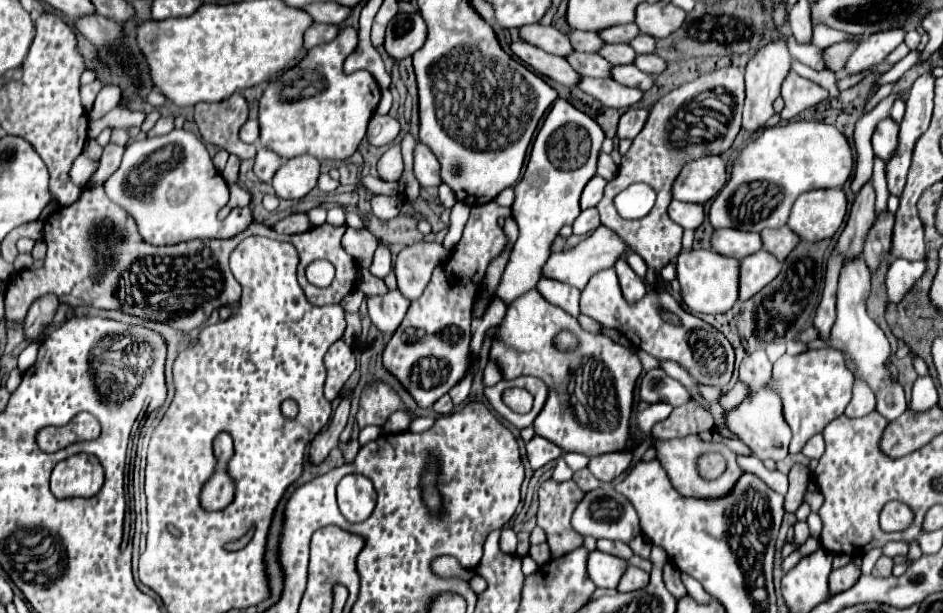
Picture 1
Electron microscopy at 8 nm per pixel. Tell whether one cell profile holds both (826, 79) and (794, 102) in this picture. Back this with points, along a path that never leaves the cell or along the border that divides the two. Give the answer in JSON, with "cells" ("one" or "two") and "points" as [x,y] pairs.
{"cells":"two","points":[[792,71],[800,75],[800,77],[809,79],[820,85],[820,87],[827,89],[830,97]]}

